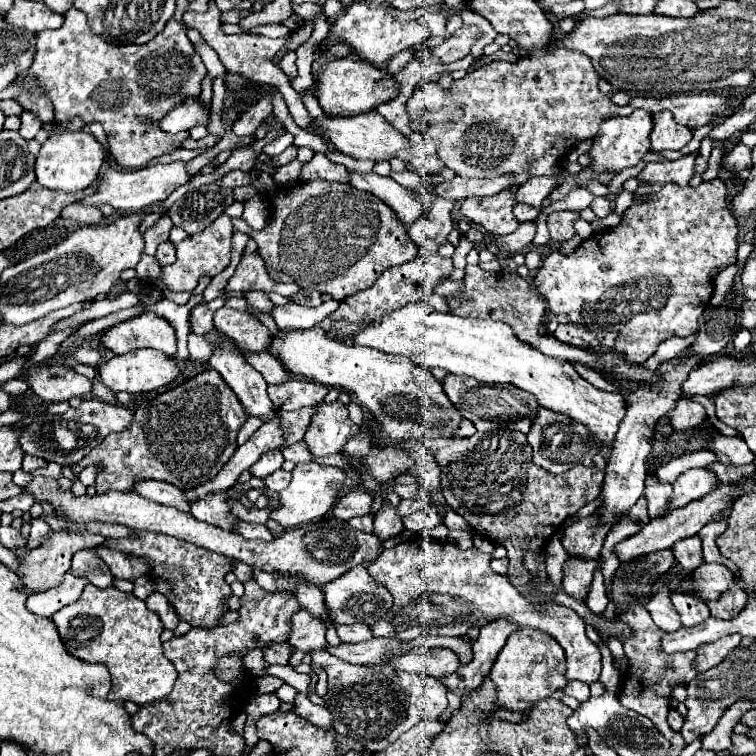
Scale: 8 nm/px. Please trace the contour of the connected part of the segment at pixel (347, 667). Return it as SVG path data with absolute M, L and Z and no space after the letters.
M313 651L311 657L327 673L327 709L333 715L335 731L343 737L357 739L371 753L383 751L419 721L439 719L447 709L445 685L427 673L399 673L389 665L351 665L329 655L329 651Z

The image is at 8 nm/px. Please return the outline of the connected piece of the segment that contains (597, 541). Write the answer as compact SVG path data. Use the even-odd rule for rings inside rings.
M593 513L587 519L581 519L565 529L563 547L569 555L569 559L597 559L605 541L605 535L609 533L609 527L595 527L597 515Z

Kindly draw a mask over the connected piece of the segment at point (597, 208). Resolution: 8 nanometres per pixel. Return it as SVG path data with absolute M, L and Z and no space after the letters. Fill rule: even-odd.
M597 197L593 203L591 203L591 209L595 211L597 217L607 217L611 213L611 201L607 197Z

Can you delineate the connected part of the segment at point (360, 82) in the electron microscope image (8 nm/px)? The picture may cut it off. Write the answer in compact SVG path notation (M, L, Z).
M343 57L343 59L331 61L329 65L325 65L323 73L317 77L317 83L319 83L317 99L327 115L345 115L345 117L365 115L399 95L397 81L391 73L381 71L381 69L369 65L361 59L353 59L353 57Z

